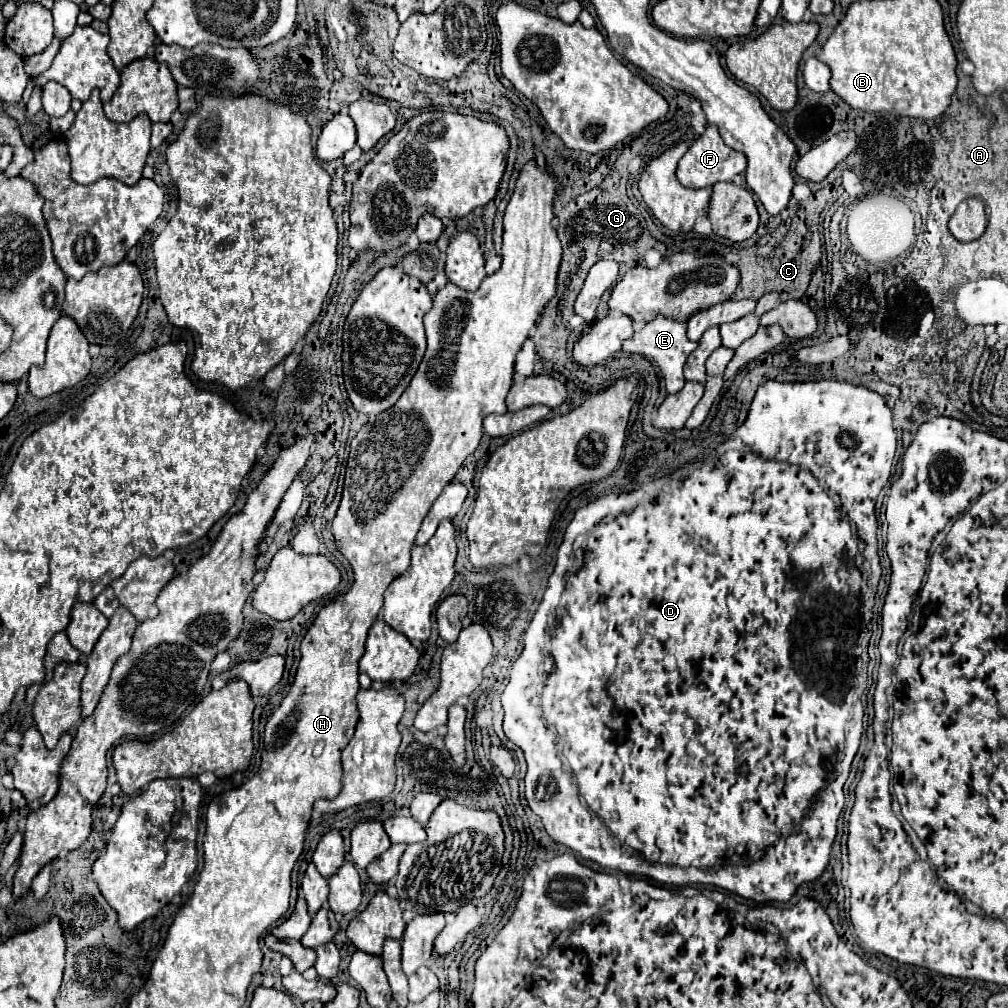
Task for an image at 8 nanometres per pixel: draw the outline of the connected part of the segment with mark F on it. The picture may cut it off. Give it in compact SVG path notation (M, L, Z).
M706 126L704 134L694 140L694 144L688 148L688 152L680 158L676 176L682 186L686 188L704 188L704 186L714 186L716 182L730 182L734 176L742 174L746 170L746 156L742 152L732 150L730 146L724 144L724 140L718 134L716 126Z

